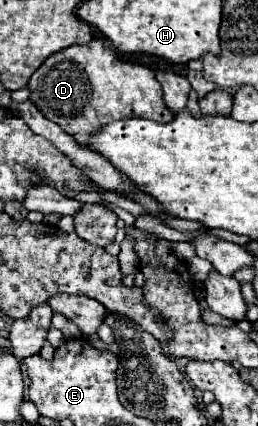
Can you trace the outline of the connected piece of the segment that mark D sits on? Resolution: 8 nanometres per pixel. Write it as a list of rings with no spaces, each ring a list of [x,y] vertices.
[[[92,40],[84,46],[68,46],[52,54],[30,76],[28,90],[30,102],[82,146],[94,130],[118,118],[146,118],[154,122],[174,120],[174,114],[164,104],[162,88],[154,72],[140,64],[120,62],[116,52],[104,40]]]

